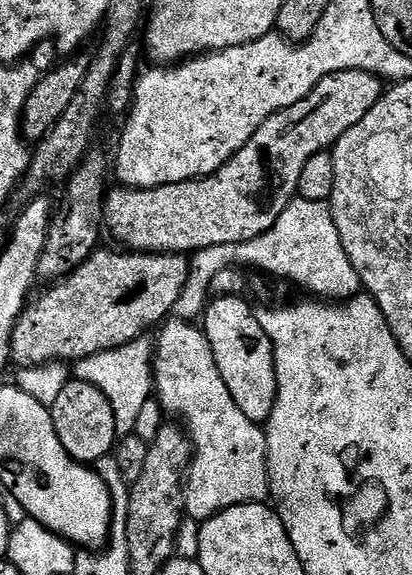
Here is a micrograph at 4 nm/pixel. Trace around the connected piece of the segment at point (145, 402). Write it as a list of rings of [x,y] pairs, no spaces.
[[[149,338],[133,340],[130,344],[113,348],[109,352],[101,352],[98,356],[91,356],[87,360],[78,360],[74,365],[73,374],[76,379],[95,385],[110,400],[114,408],[117,431],[120,437],[124,438],[136,434],[150,444],[157,439],[160,430],[167,422],[167,417],[165,417],[160,402],[151,398],[153,392],[153,344]]]

